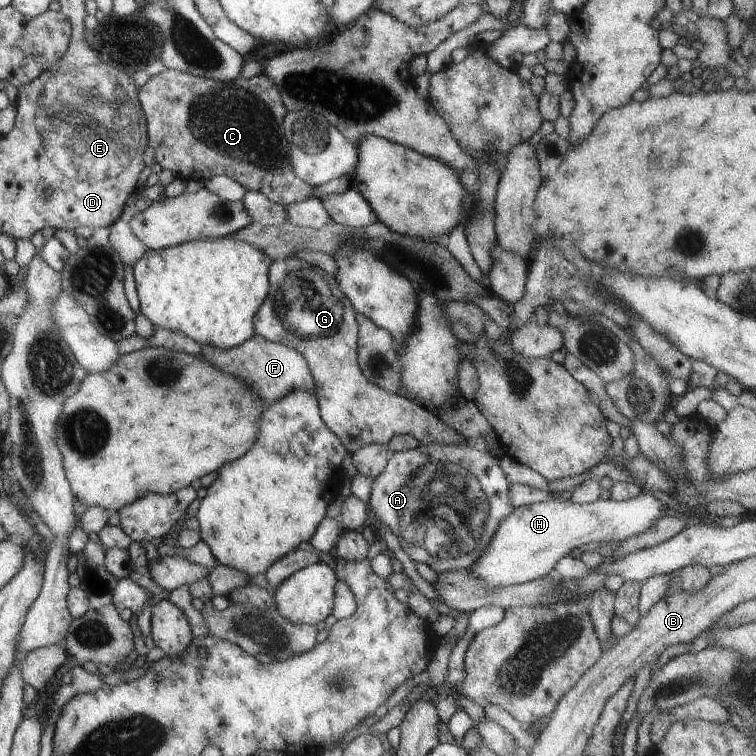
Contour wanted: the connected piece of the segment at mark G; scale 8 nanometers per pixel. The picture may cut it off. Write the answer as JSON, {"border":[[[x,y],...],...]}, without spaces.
{"border":[[[294,258],[276,259],[268,271],[270,290],[268,296],[254,315],[254,335],[264,336],[266,340],[283,344],[298,351],[309,362],[314,377],[315,396],[317,397],[320,414],[326,426],[340,438],[340,442],[353,453],[370,443],[388,444],[390,439],[398,435],[414,436],[421,444],[467,444],[466,438],[456,432],[452,426],[442,420],[428,408],[423,408],[412,399],[400,394],[392,394],[374,386],[360,372],[358,364],[357,340],[359,326],[356,320],[354,305],[340,290],[338,281],[330,274],[304,260]]]}

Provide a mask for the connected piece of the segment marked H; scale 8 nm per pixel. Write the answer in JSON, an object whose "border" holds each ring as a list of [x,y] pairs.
{"border":[[[641,492],[626,502],[595,500],[588,504],[573,503],[561,498],[543,500],[536,504],[520,506],[508,514],[498,526],[484,554],[468,568],[474,576],[492,586],[510,586],[532,582],[551,575],[556,562],[570,555],[574,548],[590,542],[615,543],[650,530],[666,515],[665,505],[656,496]]]}

